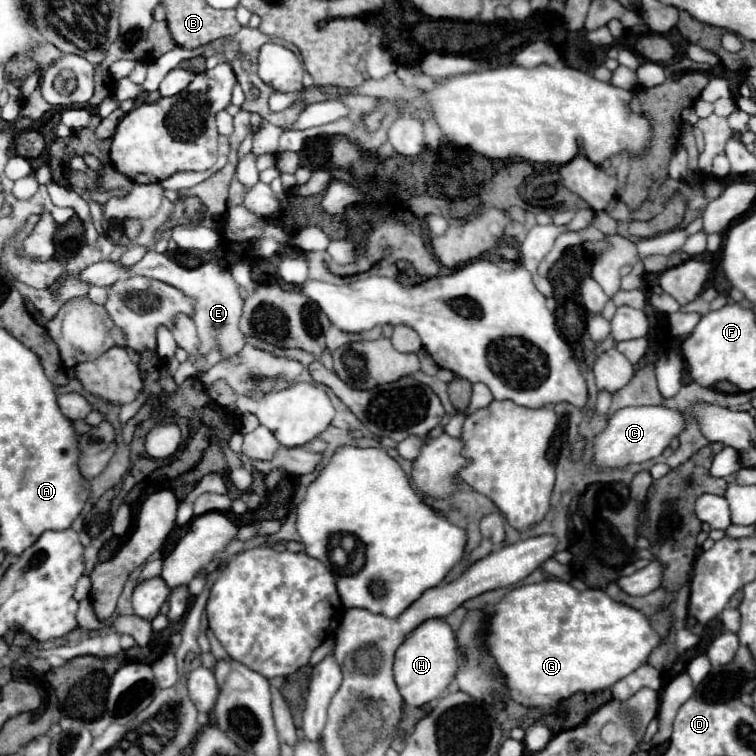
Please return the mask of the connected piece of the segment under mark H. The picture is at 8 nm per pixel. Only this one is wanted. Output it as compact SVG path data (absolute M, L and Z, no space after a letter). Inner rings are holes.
M427 620L417 626L395 654L395 682L405 704L423 706L439 698L455 678L455 672L459 668L457 658L459 654L455 644L455 632L445 620Z

